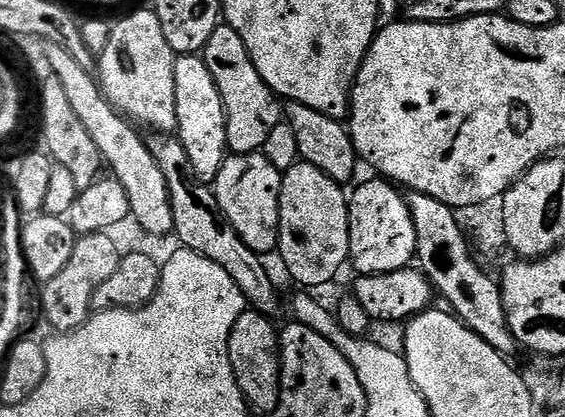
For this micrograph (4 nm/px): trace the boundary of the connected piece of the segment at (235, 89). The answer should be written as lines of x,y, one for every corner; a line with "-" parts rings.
226,25
213,29
213,37
201,52
203,64
206,65
221,95
225,121
227,122
227,149
232,155
254,155
262,152
265,137
273,133
275,126
281,122
279,115
280,100
266,81
257,73
241,37

